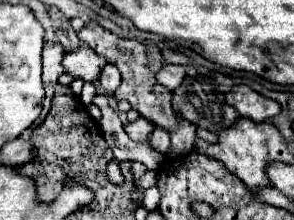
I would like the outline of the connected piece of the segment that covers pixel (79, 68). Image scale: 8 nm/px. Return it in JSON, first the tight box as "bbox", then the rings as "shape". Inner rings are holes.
{"bbox":[64,45,106,83],"shape":[[[82,45],[80,49],[66,53],[64,55],[64,71],[70,73],[76,79],[82,79],[86,83],[94,83],[100,77],[102,67],[106,65],[104,57],[98,57],[98,53],[94,53],[90,47]]]}

